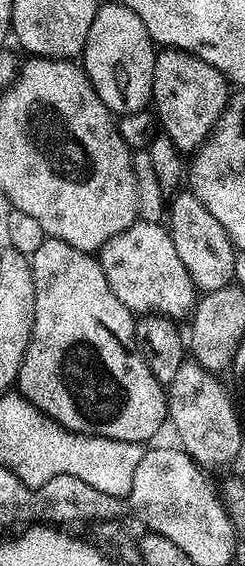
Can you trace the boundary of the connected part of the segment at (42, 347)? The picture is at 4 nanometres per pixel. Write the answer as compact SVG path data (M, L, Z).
M46 239L29 260L35 288L35 318L19 368L18 392L45 416L74 433L147 443L162 425L168 424L167 395L139 353L131 310L113 295L105 271L101 271L98 260L90 253L82 253L64 241Z

